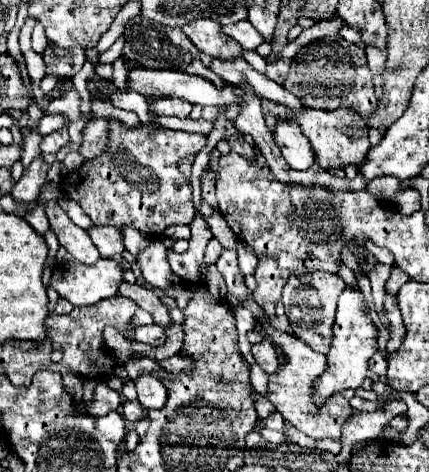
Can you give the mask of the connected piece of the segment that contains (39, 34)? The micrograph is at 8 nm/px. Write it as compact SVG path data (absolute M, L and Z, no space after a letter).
M35 20L35 27L32 32L31 46L34 52L42 55L49 41L46 38L45 30L39 20Z

